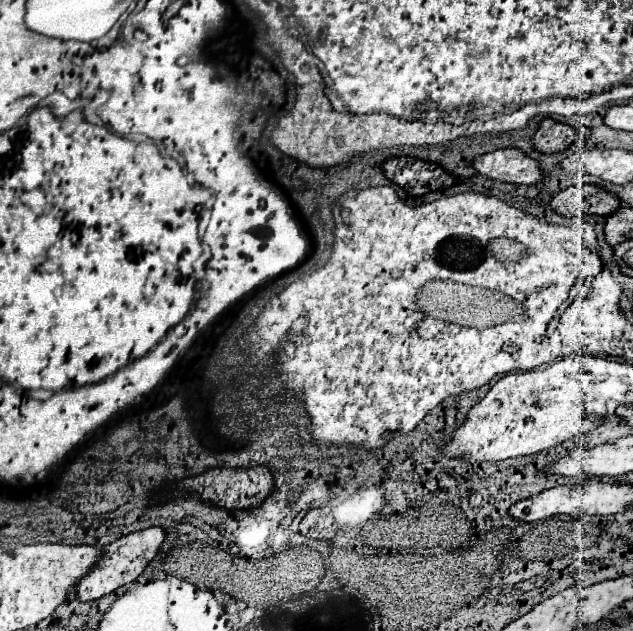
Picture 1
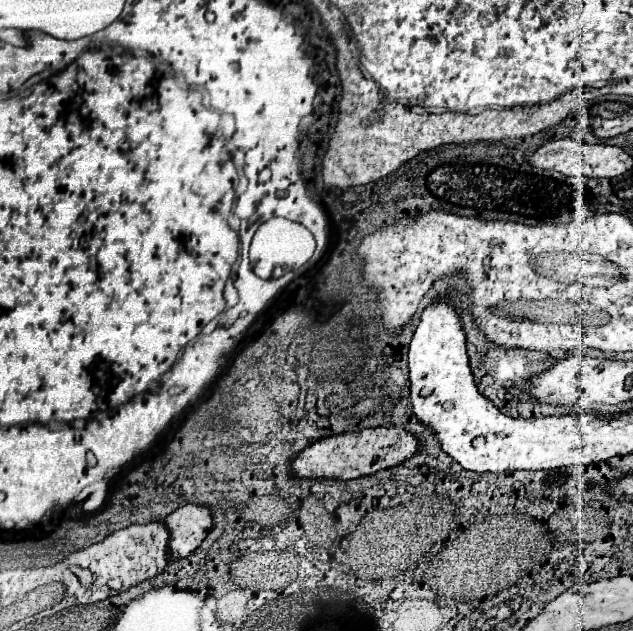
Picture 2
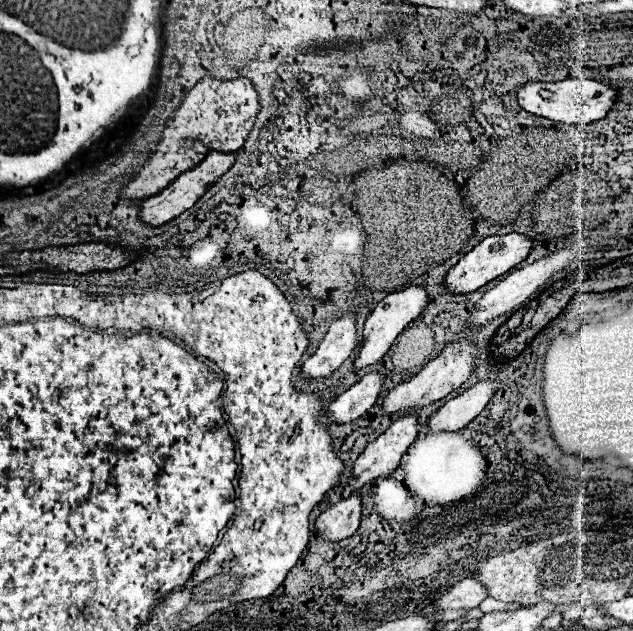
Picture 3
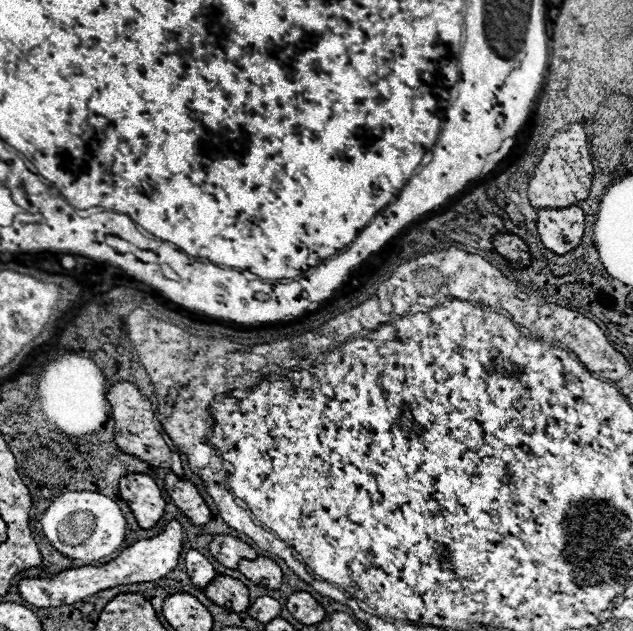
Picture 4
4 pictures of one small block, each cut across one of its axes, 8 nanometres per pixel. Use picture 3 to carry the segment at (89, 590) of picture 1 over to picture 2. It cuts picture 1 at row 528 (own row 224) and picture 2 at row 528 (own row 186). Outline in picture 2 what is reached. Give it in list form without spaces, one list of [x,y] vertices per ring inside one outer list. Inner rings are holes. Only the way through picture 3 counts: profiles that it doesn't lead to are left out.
[[[188,504],[166,516],[162,524],[170,532],[168,554],[172,556],[172,560],[178,560],[186,558],[202,544],[208,530],[212,528],[212,514],[206,506]]]

